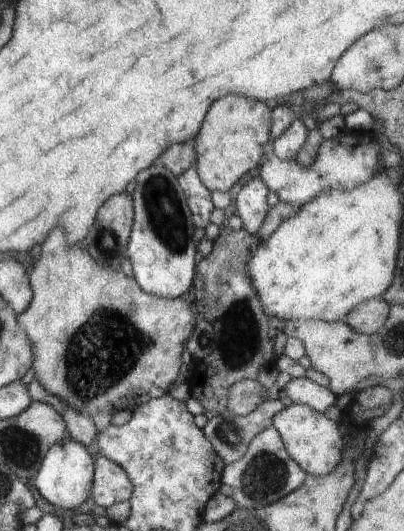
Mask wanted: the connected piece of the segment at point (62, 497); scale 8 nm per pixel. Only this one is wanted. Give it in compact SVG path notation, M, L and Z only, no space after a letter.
M70 439L64 443L56 443L48 449L41 461L42 465L36 475L35 486L40 495L51 505L58 508L73 510L91 497L92 481L94 481L94 452L92 449L78 445L78 441Z

